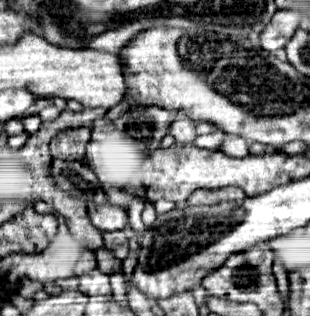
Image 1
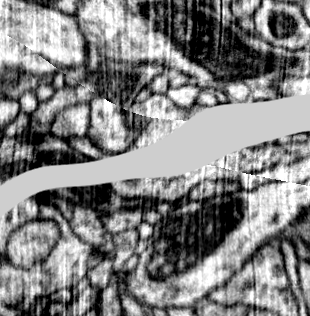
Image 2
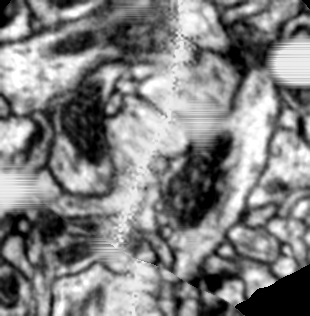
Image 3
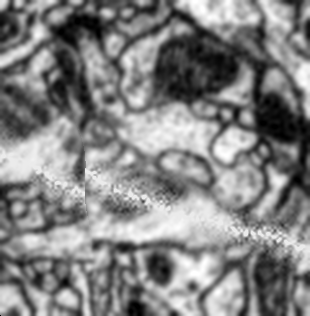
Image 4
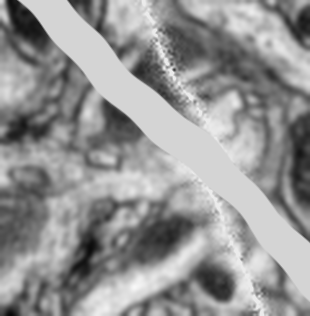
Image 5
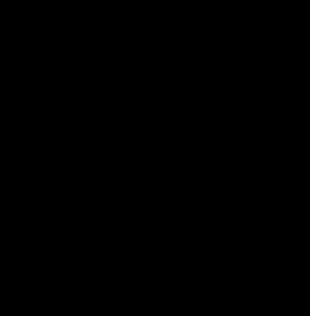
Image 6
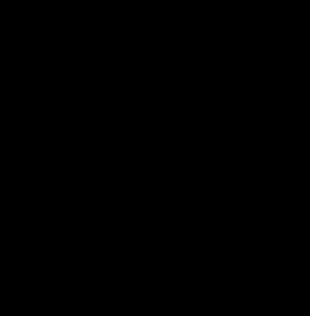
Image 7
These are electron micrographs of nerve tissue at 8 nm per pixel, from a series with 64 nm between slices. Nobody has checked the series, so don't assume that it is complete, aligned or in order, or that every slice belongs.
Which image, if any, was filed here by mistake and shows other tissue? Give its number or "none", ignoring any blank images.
none

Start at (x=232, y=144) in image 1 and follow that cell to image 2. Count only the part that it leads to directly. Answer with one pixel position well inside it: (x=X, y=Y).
(x=208, y=99)

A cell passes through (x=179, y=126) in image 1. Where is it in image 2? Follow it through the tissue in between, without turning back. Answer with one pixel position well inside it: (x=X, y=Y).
(x=160, y=84)

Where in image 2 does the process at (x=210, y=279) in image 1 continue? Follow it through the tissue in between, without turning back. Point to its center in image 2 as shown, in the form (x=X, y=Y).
(x=265, y=284)

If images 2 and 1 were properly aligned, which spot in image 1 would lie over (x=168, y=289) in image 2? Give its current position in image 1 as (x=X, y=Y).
(x=163, y=282)

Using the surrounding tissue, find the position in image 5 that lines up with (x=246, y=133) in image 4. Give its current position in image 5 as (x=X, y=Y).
(x=229, y=96)

